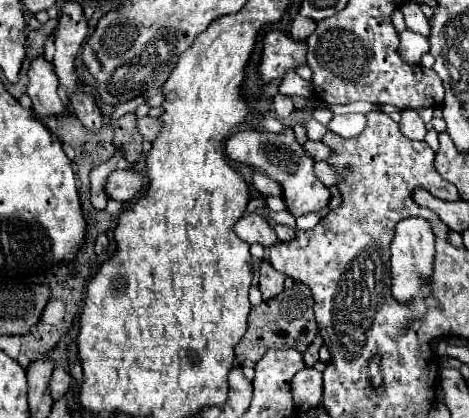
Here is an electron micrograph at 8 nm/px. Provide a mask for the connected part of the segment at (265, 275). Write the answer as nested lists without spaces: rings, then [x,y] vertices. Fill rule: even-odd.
[[[264,260],[260,266],[260,282],[258,282],[262,298],[270,300],[270,298],[278,296],[284,288],[284,278],[286,276],[282,276],[282,272],[276,272],[274,268],[270,268],[270,262]]]

